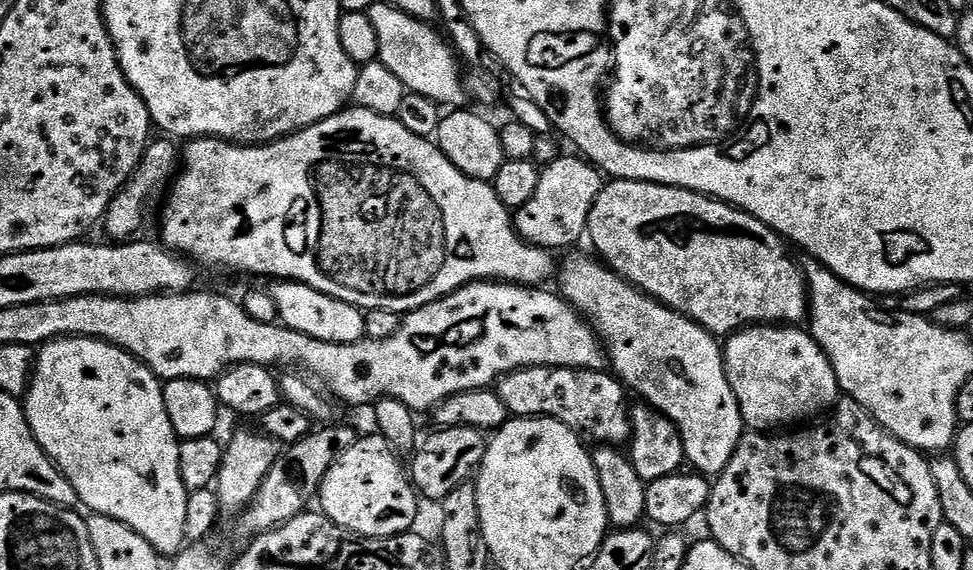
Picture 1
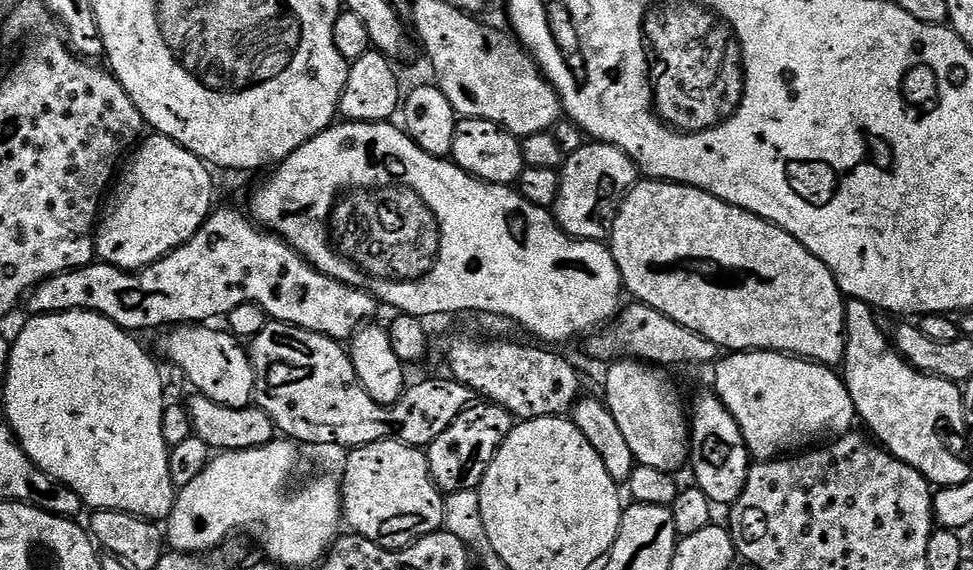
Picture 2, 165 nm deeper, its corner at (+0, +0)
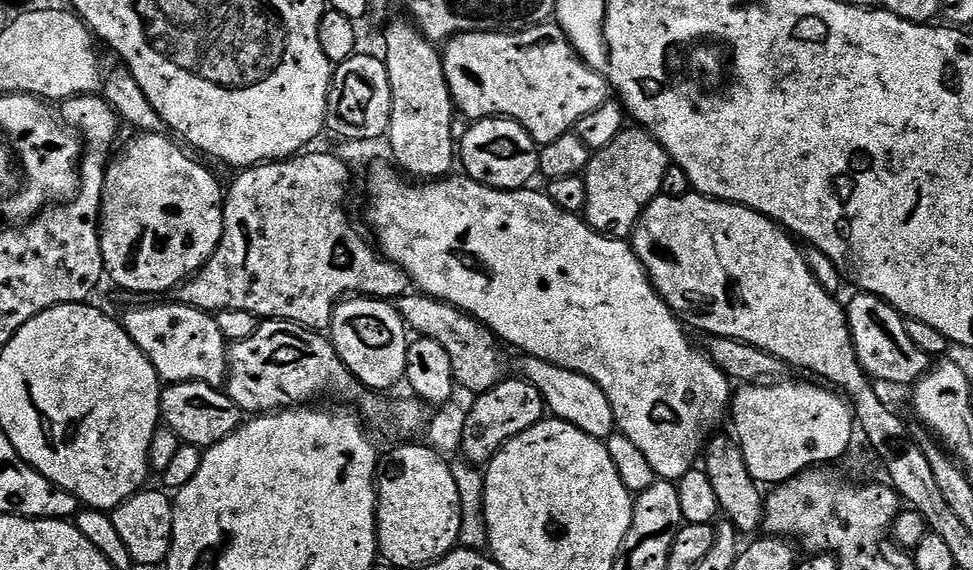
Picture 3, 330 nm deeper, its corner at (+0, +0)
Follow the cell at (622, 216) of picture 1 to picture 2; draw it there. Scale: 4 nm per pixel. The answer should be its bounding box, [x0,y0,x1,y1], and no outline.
[610,179,846,366]

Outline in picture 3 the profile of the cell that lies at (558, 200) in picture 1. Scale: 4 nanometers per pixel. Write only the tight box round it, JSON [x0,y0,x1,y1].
[582,126,668,240]

